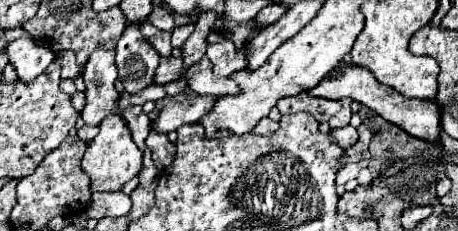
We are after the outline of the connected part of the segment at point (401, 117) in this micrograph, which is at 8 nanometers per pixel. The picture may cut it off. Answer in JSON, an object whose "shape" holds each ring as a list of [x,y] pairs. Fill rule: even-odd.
{"shape":[[[343,59],[331,75],[323,77],[323,81],[319,85],[315,85],[313,89],[307,89],[313,97],[325,97],[325,99],[343,99],[343,97],[351,97],[355,101],[359,101],[361,105],[369,107],[371,111],[375,111],[377,115],[381,115],[383,119],[387,119],[393,125],[399,125],[403,131],[407,131],[411,137],[423,139],[423,141],[431,141],[431,143],[439,143],[441,139],[441,113],[439,113],[439,105],[435,101],[423,101],[423,99],[405,99],[401,93],[397,93],[395,89],[389,89],[387,85],[381,85],[373,73],[369,69],[363,69],[355,63],[347,63],[347,59]]]}

